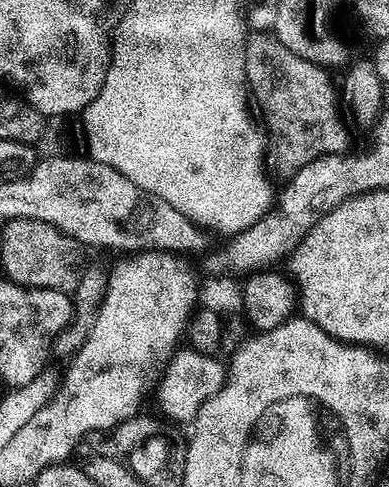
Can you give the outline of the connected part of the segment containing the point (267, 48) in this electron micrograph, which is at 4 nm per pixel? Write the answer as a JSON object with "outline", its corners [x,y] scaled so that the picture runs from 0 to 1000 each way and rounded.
{"outline":[[[648,68],[635,80],[625,146],[643,199],[653,216],[666,216],[663,240],[692,294],[694,331],[707,331],[712,347],[756,353],[825,320],[879,316],[895,306],[874,203],[856,189],[843,146],[820,129],[743,107],[694,68]]]}

